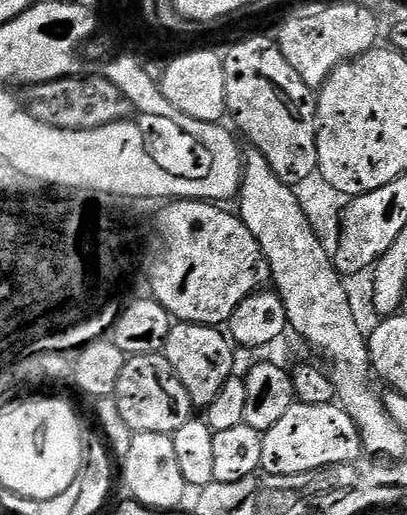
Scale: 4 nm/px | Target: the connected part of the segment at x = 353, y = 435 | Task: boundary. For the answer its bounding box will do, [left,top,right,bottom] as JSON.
[261,401,364,475]

